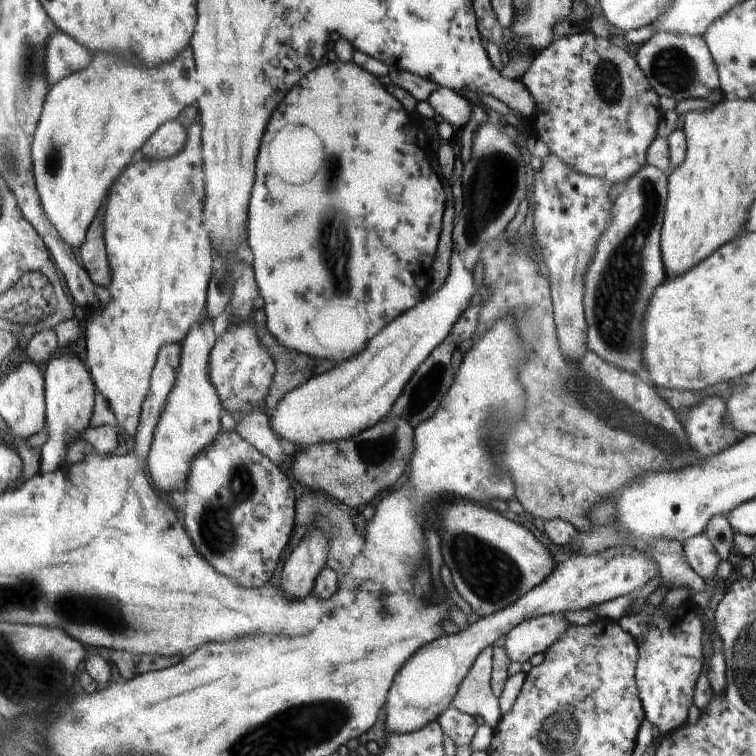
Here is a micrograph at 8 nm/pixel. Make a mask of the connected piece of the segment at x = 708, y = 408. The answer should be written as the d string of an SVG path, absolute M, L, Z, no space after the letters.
M718 394L704 397L694 408L682 408L677 418L684 426L688 442L701 458L720 454L745 435L730 426L724 426L726 406Z

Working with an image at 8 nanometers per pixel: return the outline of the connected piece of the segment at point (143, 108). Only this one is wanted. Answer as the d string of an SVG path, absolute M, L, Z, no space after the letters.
M98 52L90 68L67 76L51 87L35 136L33 157L44 210L70 246L81 248L86 244L92 224L100 215L102 204L108 200L110 187L120 172L162 124L176 120L182 108L184 106L170 88L170 76L166 76L162 68L134 66L116 52Z

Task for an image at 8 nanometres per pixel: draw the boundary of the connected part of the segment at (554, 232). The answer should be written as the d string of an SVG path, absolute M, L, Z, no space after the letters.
M552 152L541 159L543 166L533 177L533 191L530 192L530 204L533 204L533 226L540 253L549 270L550 288L553 297L553 315L557 329L558 344L561 345L565 357L579 360L588 351L586 348L586 319L585 319L585 274L589 270L594 255L597 254L598 240L610 226L613 201L610 200L610 185L602 178L586 176L564 164Z

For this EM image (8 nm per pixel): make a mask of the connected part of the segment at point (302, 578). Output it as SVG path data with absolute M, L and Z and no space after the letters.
M320 528L310 536L304 536L288 554L280 574L280 588L292 600L304 600L313 594L314 580L326 566L326 554L330 546L328 538Z

